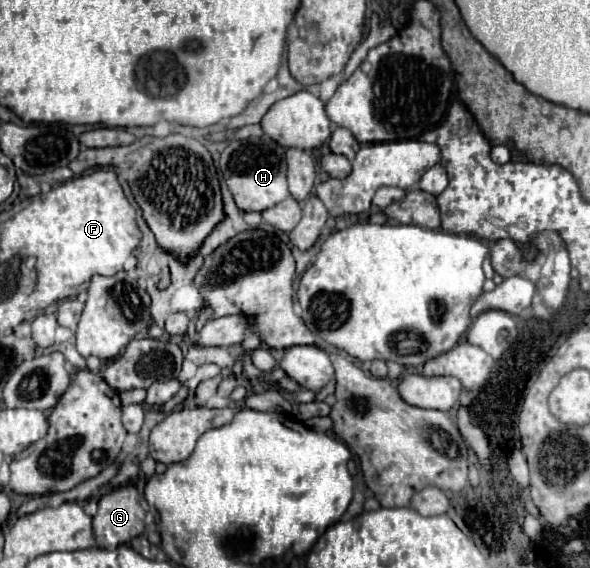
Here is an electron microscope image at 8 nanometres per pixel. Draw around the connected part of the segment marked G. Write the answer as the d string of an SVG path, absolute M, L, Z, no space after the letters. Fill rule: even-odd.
M121 486L101 496L99 512L93 516L93 532L99 548L115 550L145 530L145 512L139 506L135 486Z

